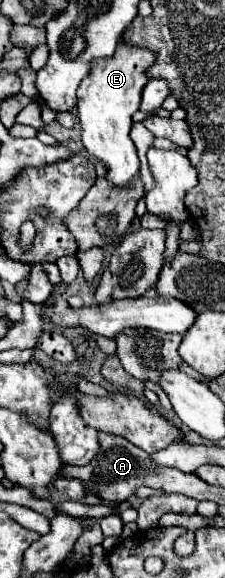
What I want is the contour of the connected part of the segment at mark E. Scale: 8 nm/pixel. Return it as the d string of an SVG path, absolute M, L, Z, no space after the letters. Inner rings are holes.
M124 42L118 44L112 58L98 60L92 72L80 82L78 88L78 124L82 128L82 144L88 156L106 166L106 180L114 188L124 188L140 172L140 158L136 146L130 140L132 114L140 106L140 92L146 86L146 68L154 62L154 54L144 48L130 48Z

